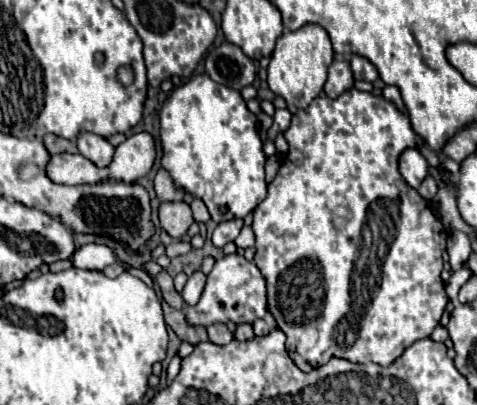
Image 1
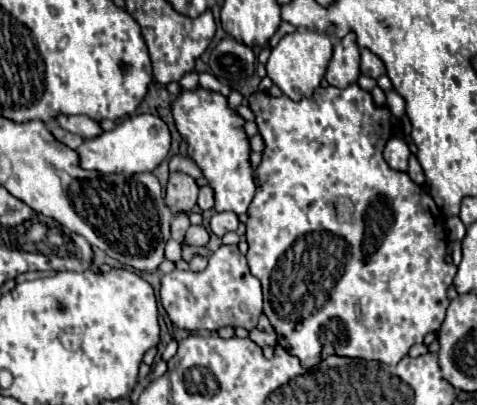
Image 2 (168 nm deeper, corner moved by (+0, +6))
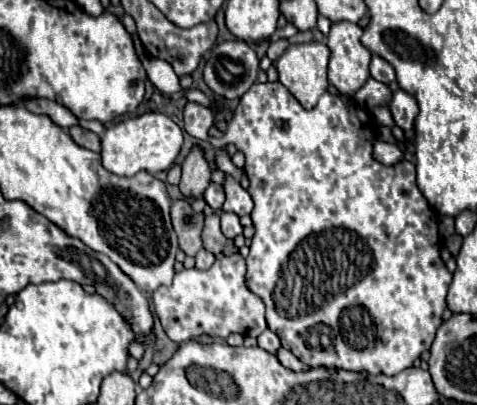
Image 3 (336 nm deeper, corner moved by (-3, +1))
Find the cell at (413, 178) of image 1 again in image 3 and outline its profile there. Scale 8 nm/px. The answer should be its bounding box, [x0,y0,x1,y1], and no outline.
[373,141,403,165]

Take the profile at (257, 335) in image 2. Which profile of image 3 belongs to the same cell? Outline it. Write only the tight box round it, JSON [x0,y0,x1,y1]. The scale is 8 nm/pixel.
[277,349,309,371]

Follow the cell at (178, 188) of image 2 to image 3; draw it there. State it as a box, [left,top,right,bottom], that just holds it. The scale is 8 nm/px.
[179,145,211,197]

